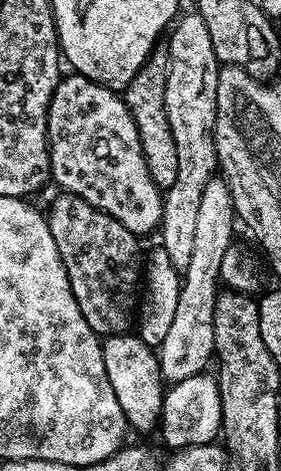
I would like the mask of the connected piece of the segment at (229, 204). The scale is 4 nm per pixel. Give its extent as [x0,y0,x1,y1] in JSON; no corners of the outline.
[158,176,238,384]

